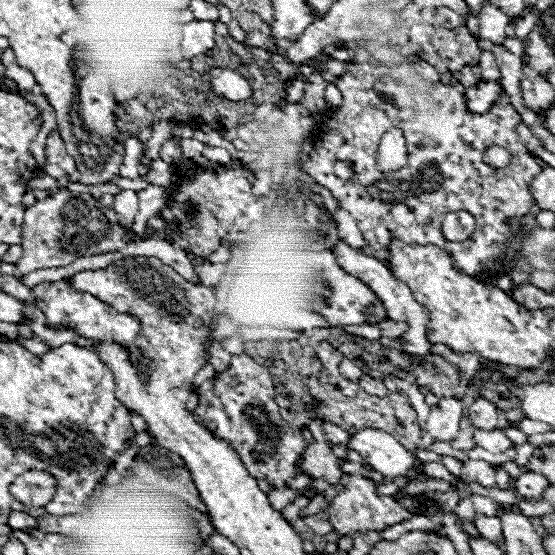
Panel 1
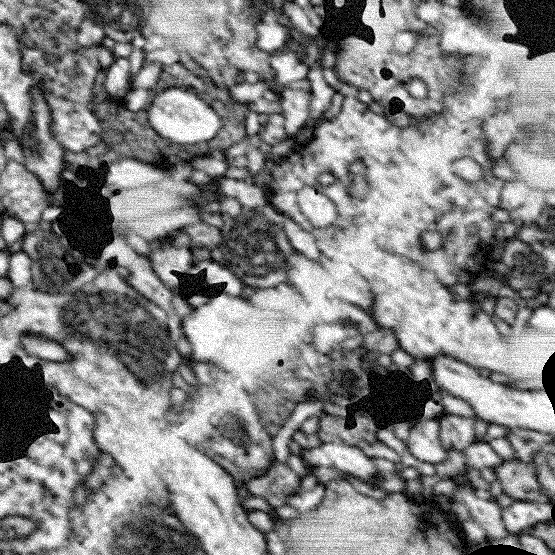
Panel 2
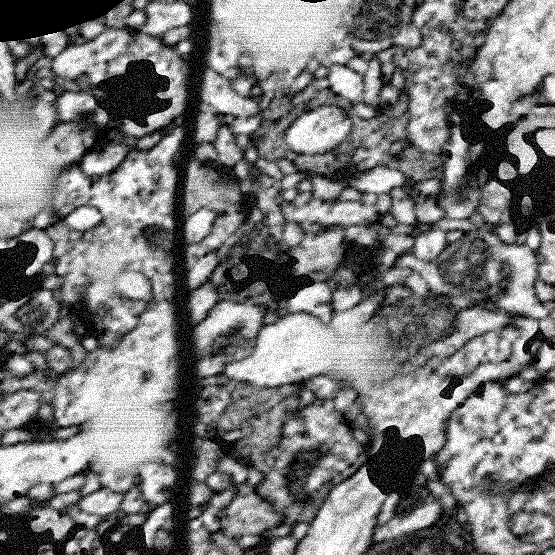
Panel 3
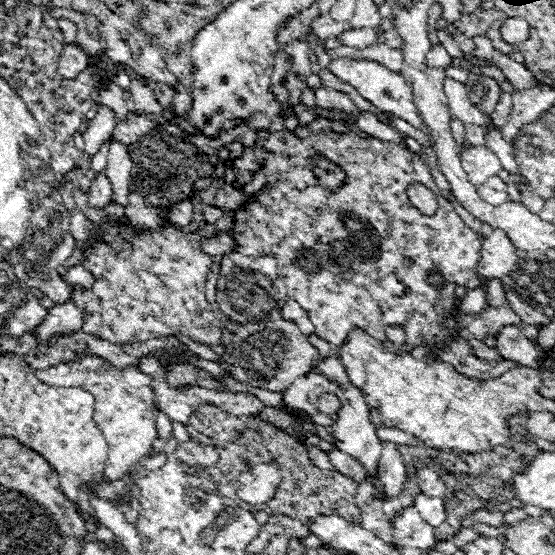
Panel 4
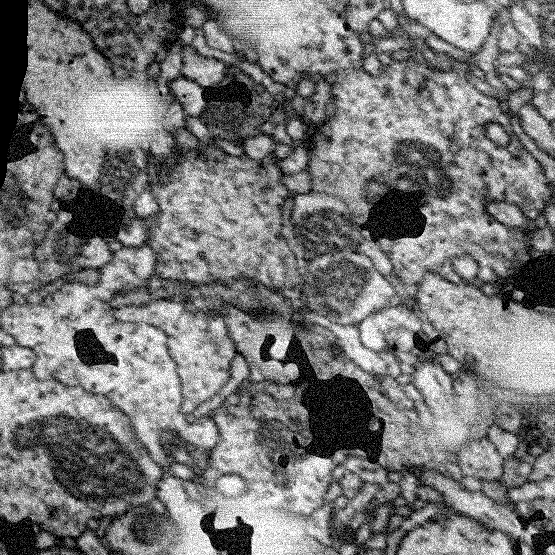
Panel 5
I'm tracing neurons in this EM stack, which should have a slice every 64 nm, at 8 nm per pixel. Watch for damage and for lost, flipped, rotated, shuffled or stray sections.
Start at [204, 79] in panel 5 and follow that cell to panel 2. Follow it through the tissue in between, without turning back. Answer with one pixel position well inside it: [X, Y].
[150, 73]

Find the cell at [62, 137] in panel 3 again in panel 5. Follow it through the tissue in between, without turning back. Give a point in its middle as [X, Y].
[552, 105]

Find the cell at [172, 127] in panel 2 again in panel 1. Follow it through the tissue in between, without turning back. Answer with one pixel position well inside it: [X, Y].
[230, 85]

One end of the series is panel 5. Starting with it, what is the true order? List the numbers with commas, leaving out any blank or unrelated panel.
5, 4, 1, 3, 2

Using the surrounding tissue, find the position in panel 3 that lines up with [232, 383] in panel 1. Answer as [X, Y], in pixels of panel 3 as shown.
[329, 432]

